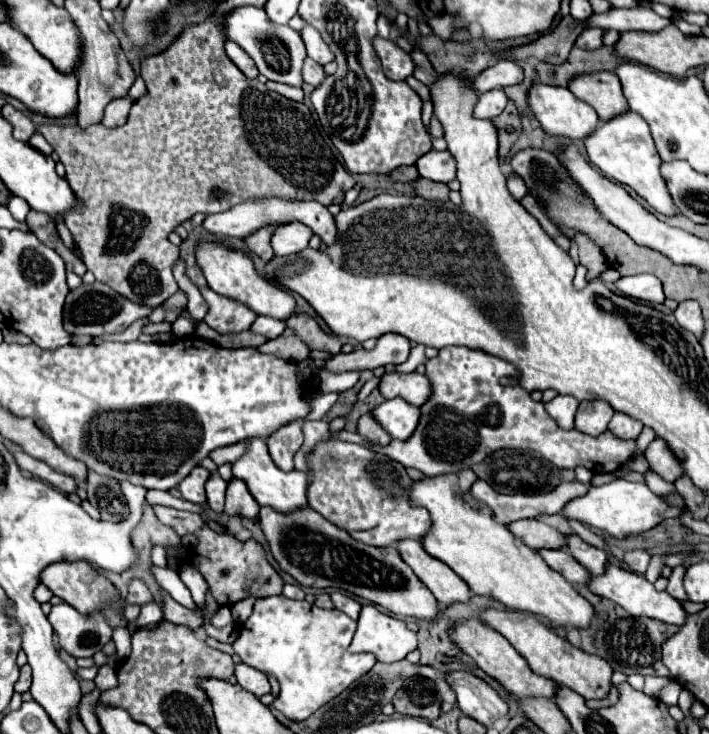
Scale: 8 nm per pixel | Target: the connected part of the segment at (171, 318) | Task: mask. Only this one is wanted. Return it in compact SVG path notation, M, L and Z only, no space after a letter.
M179 290L165 302L165 322L173 324L185 308L187 308L187 294L183 290Z

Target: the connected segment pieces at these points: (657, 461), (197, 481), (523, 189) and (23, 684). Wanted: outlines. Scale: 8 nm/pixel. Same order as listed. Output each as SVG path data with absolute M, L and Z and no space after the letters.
M655 438L649 444L649 448L645 450L645 458L649 460L651 470L657 472L665 482L671 482L673 484L683 474L679 460L669 452L667 444L661 438Z
M201 466L193 468L193 472L179 484L179 492L185 500L195 502L195 504L207 504L205 498L205 482L209 478L209 472Z
M513 176L511 180L507 180L507 186L509 186L509 192L513 194L513 198L517 202L521 202L521 198L527 194L527 186L525 186L525 182L519 176Z
M25 664L25 666L21 668L21 676L19 676L17 684L15 684L15 692L23 694L23 692L29 690L29 686L31 686L31 668Z

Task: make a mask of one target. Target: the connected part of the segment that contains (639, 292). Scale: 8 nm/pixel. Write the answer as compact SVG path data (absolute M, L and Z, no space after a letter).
M637 274L637 276L627 276L621 278L619 282L615 282L617 290L625 296L637 298L637 300L645 300L645 302L655 302L661 304L665 302L665 294L663 294L663 284L661 280L657 280L657 276L653 274Z

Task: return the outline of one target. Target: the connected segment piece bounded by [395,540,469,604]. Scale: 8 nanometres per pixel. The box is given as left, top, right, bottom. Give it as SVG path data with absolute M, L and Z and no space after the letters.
M401 540L395 548L401 560L431 590L437 602L453 604L469 600L469 586L447 564L429 556L419 540Z

